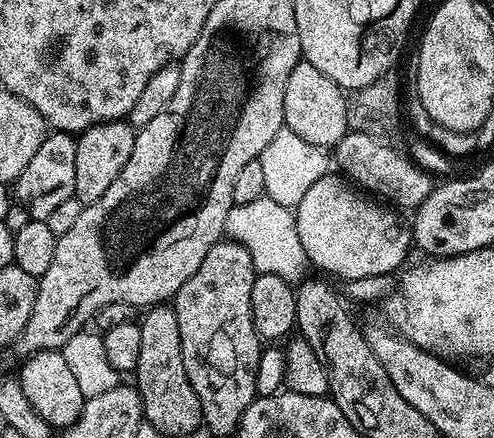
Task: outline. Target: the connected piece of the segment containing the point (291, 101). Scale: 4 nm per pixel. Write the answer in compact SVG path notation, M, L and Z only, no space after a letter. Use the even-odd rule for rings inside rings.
M300 59L297 67L289 71L289 83L285 83L284 126L301 135L305 143L313 143L318 149L330 150L348 132L347 97L329 75L321 75L313 63Z

